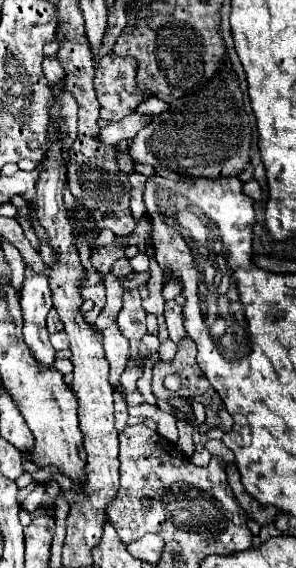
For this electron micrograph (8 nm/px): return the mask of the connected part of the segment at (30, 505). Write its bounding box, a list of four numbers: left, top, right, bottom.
[20,482,46,512]

